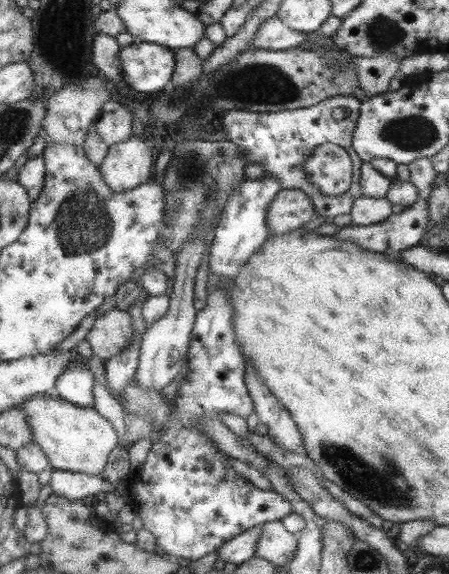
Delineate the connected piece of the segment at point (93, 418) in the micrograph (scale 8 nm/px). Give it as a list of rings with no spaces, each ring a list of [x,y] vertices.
[[[48,393],[23,402],[21,409],[27,414],[33,441],[48,456],[53,469],[101,475],[109,455],[119,446],[120,437],[115,426],[92,406],[74,405],[55,393]]]

